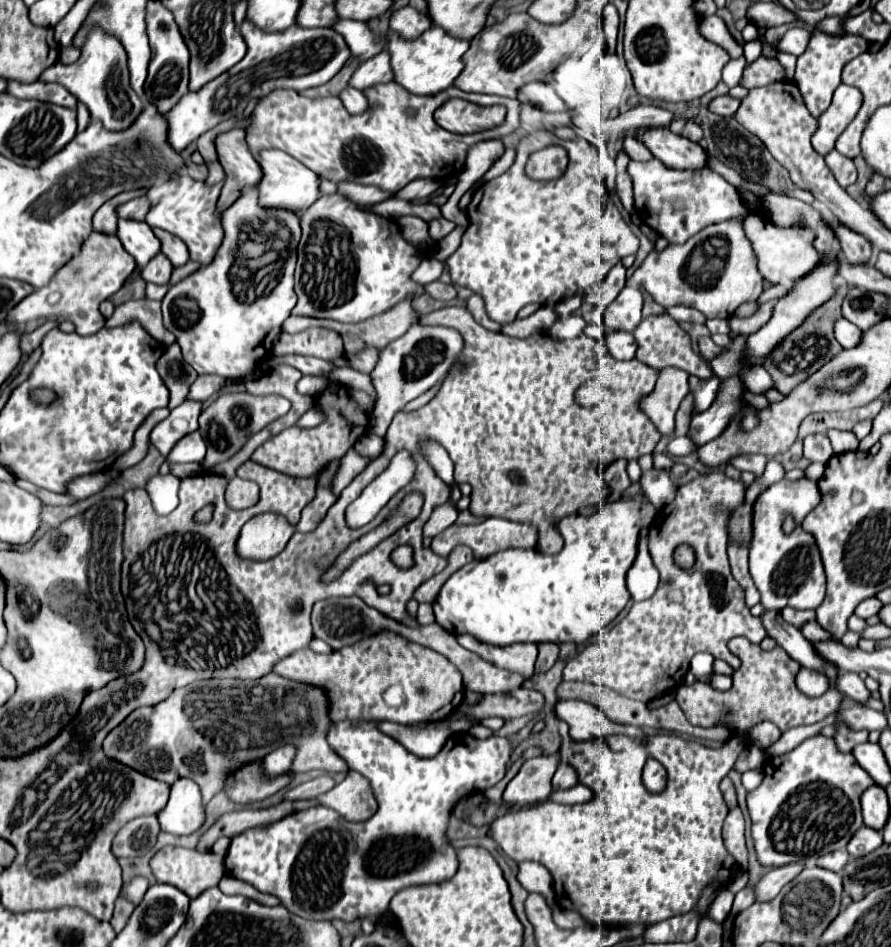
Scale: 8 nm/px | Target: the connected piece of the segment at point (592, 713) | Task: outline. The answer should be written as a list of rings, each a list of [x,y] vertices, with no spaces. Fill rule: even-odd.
[[[558,701],[554,711],[556,711],[558,719],[562,719],[570,725],[570,737],[574,737],[576,741],[586,741],[616,734],[640,739],[642,743],[646,741],[646,735],[642,729],[608,721],[594,705],[584,703],[584,701]]]

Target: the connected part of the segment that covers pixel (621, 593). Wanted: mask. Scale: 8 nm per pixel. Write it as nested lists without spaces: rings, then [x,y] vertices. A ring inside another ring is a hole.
[[[632,499],[610,501],[590,517],[566,515],[558,521],[558,531],[564,539],[564,549],[556,555],[546,555],[536,547],[506,549],[488,559],[468,563],[454,573],[434,601],[436,623],[452,635],[470,633],[478,641],[490,645],[512,643],[584,643],[590,635],[598,635],[610,625],[618,613],[628,605],[630,591],[626,587],[626,573],[636,559],[636,543],[640,529],[652,524],[657,510],[651,503],[640,504]]]

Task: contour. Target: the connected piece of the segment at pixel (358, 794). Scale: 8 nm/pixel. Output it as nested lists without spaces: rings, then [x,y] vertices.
[[[348,771],[342,783],[318,795],[314,801],[318,805],[338,811],[346,821],[366,821],[378,809],[368,779],[356,771]]]

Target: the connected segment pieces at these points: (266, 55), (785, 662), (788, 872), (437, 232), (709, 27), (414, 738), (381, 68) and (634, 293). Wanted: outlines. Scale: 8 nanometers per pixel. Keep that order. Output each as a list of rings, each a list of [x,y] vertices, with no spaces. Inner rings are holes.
[[[246,19],[240,31],[248,45],[246,57],[230,71],[204,85],[198,93],[184,95],[184,99],[180,99],[180,103],[166,113],[168,143],[174,151],[184,151],[192,141],[214,129],[218,123],[234,115],[242,115],[248,101],[264,97],[274,89],[304,91],[328,83],[350,57],[344,37],[334,29],[304,29],[300,25],[292,25],[280,33],[266,33]]]
[[[736,637],[730,641],[730,651],[742,659],[742,667],[734,671],[734,685],[730,691],[722,693],[716,689],[706,687],[704,683],[694,683],[690,687],[680,685],[676,701],[680,703],[686,719],[692,725],[698,727],[716,727],[720,721],[736,733],[744,743],[750,743],[750,727],[756,723],[768,719],[776,723],[782,731],[788,731],[792,727],[800,725],[812,725],[828,715],[832,715],[842,699],[842,693],[835,689],[828,689],[824,695],[819,698],[809,698],[802,695],[796,685],[796,673],[800,671],[800,665],[782,651],[782,647],[774,647],[772,651],[759,649],[758,644],[753,644],[745,637]]]
[[[806,861],[782,865],[782,867],[774,867],[772,871],[768,871],[756,883],[756,897],[758,897],[758,901],[770,901],[770,899],[774,899],[780,893],[780,889],[786,883],[790,883],[790,879],[794,879],[804,867],[806,867]]]
[[[444,217],[434,219],[434,221],[430,221],[430,237],[432,237],[434,241],[440,241],[440,239],[444,239],[454,227],[456,227],[456,225],[454,225],[452,221],[444,219]]]
[[[718,15],[704,17],[702,23],[700,23],[700,33],[702,33],[708,41],[718,43],[718,45],[724,47],[726,51],[730,51],[730,57],[732,57],[732,59],[740,59],[740,57],[744,57],[742,45],[732,37],[732,33],[728,31],[724,19],[720,19]]]
[[[450,717],[442,719],[438,727],[416,728],[400,725],[389,721],[378,722],[378,728],[382,733],[402,743],[413,754],[430,758],[436,756],[450,737]]]
[[[380,53],[356,67],[356,71],[350,79],[350,85],[354,89],[366,91],[368,87],[374,87],[378,83],[390,83],[390,81],[394,81],[394,73],[390,67],[390,55]]]
[[[622,289],[616,301],[600,313],[602,323],[608,329],[632,331],[642,319],[642,293],[640,289]]]

